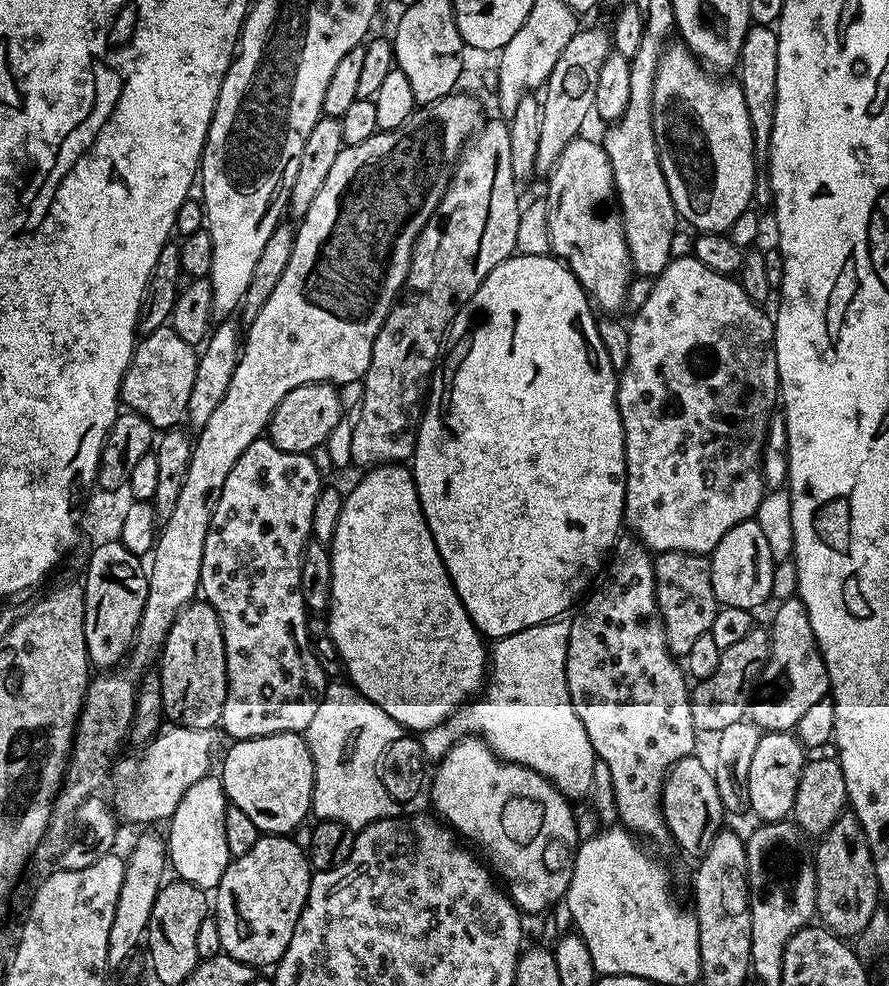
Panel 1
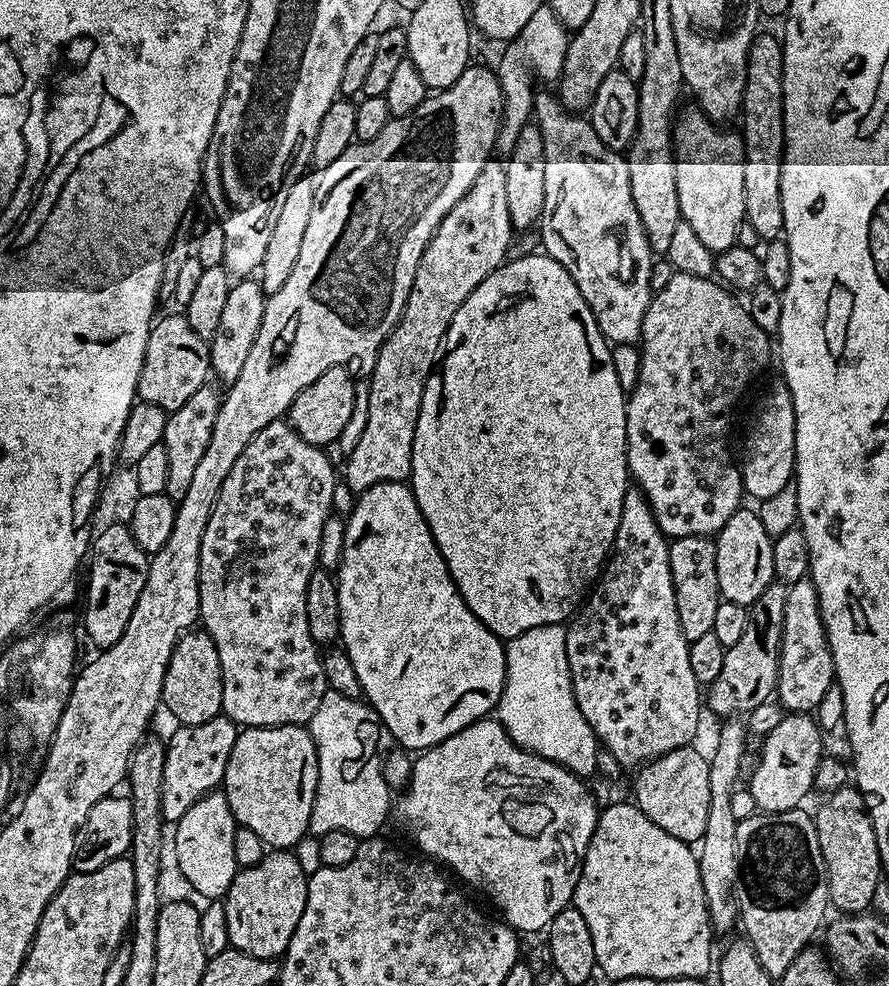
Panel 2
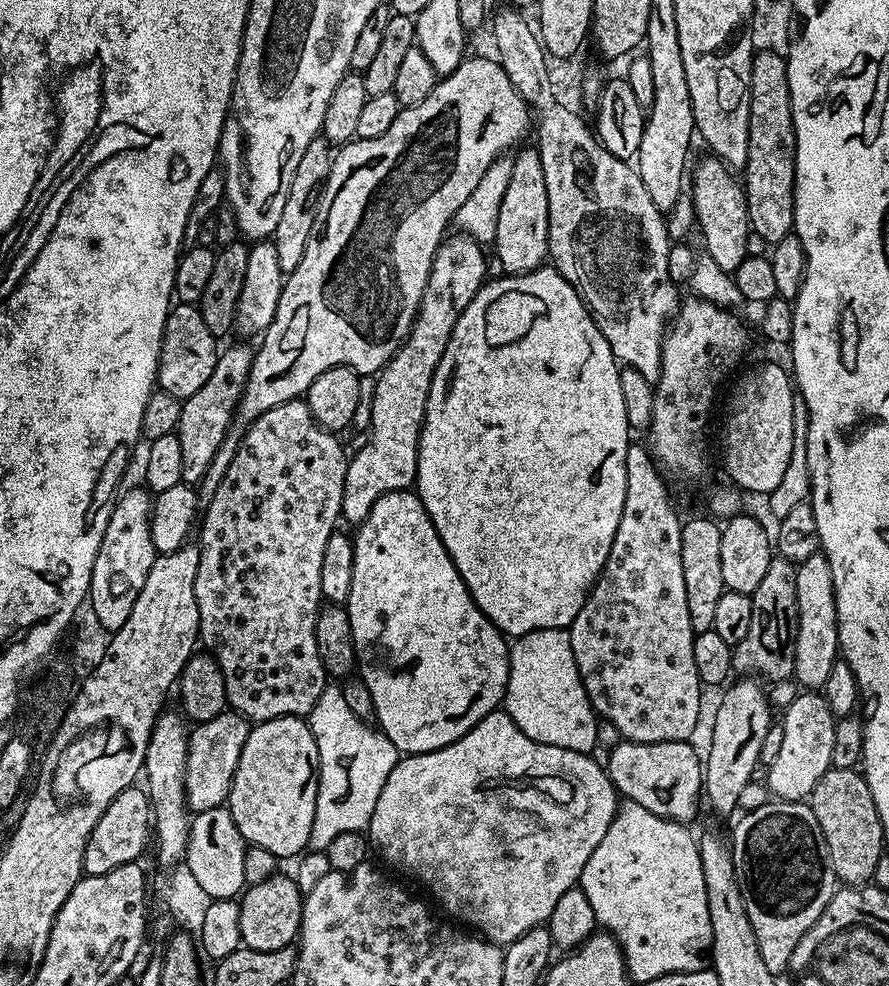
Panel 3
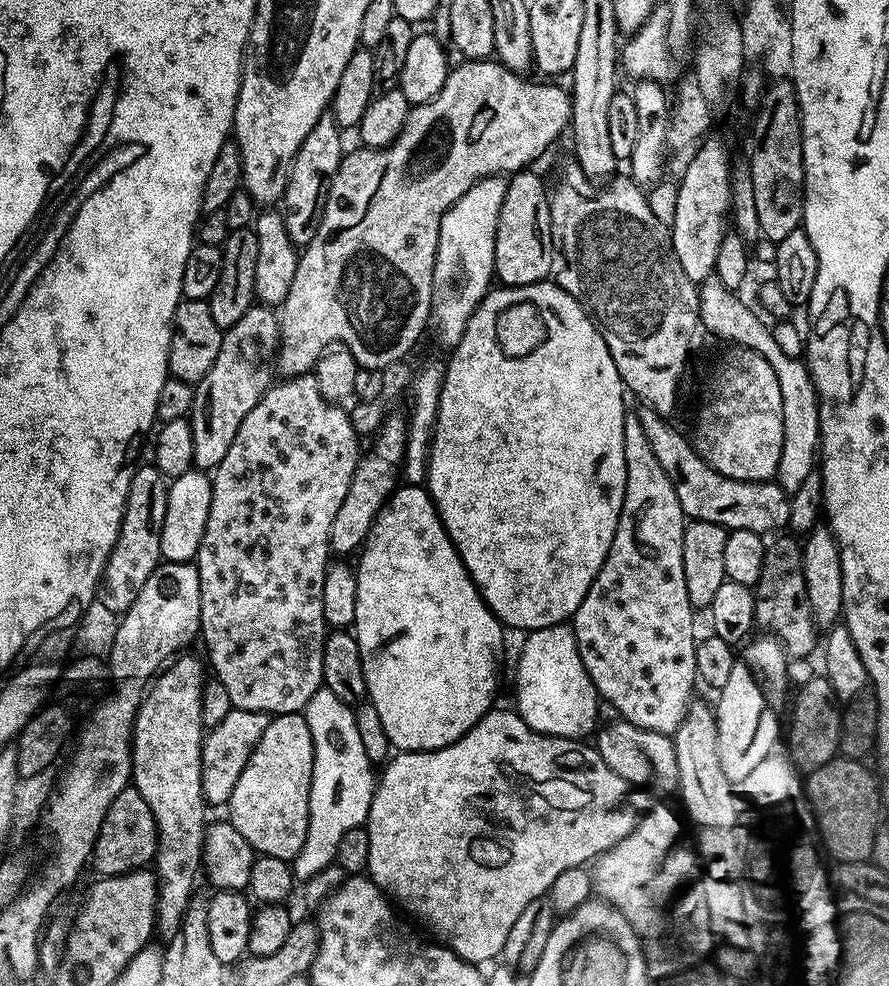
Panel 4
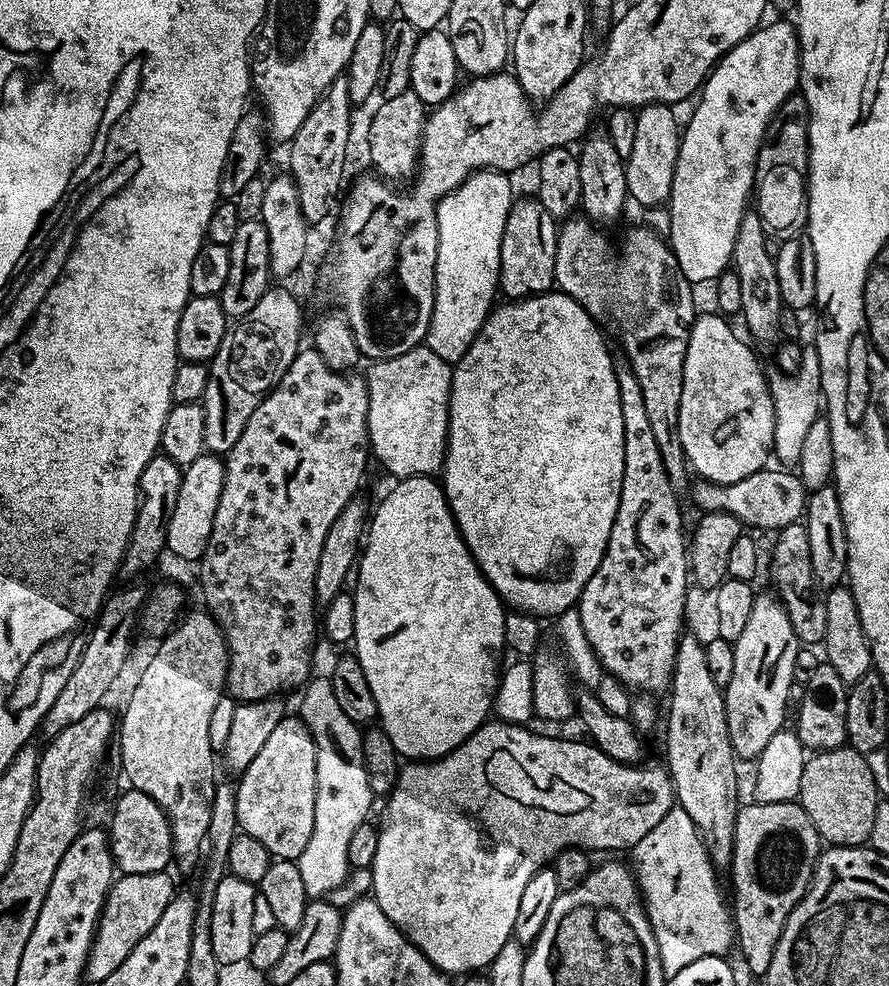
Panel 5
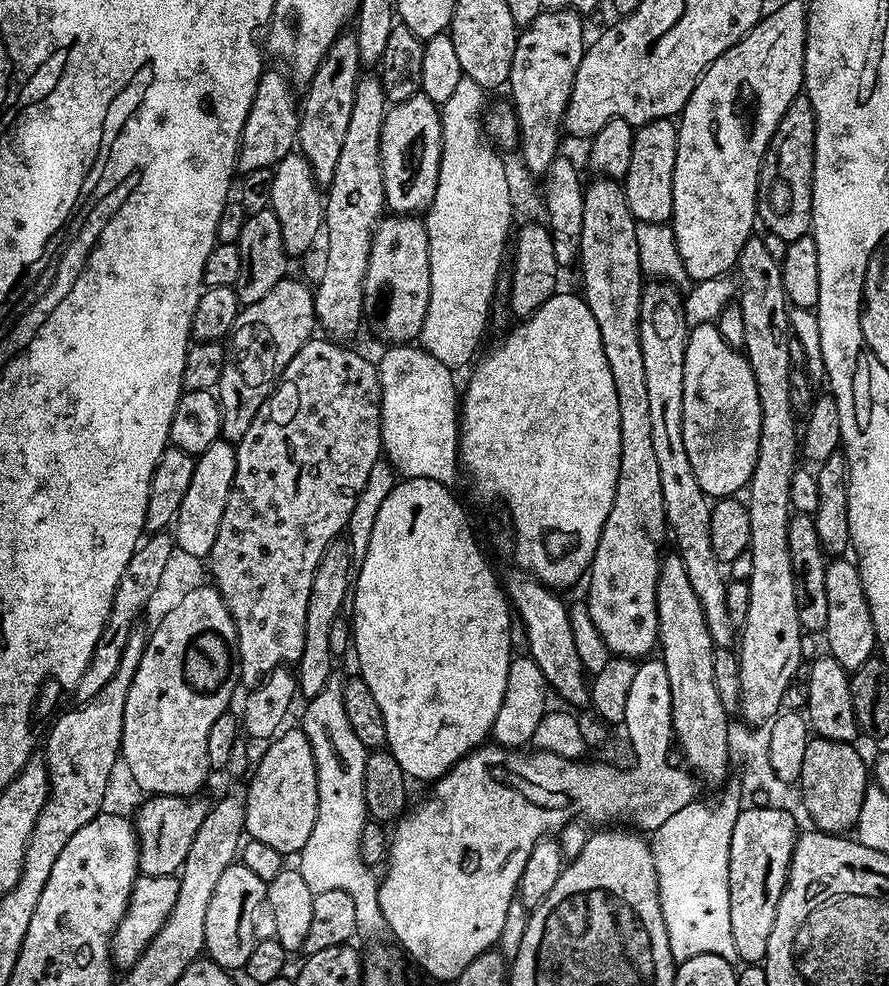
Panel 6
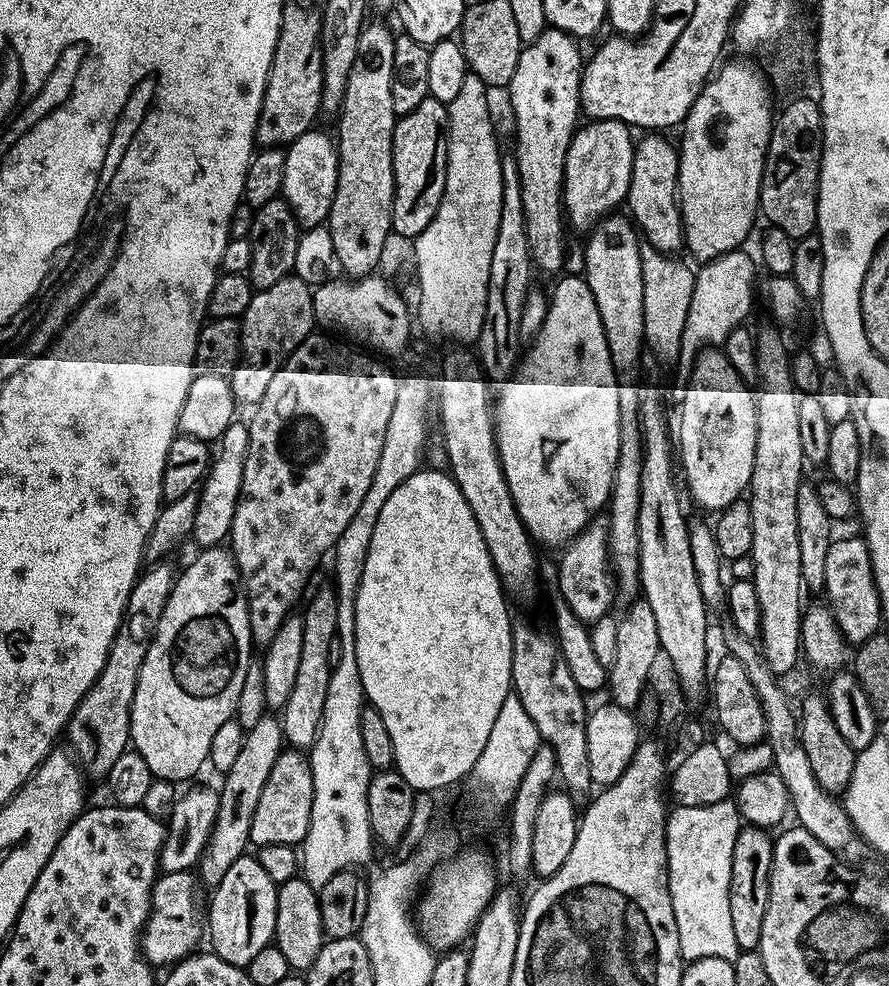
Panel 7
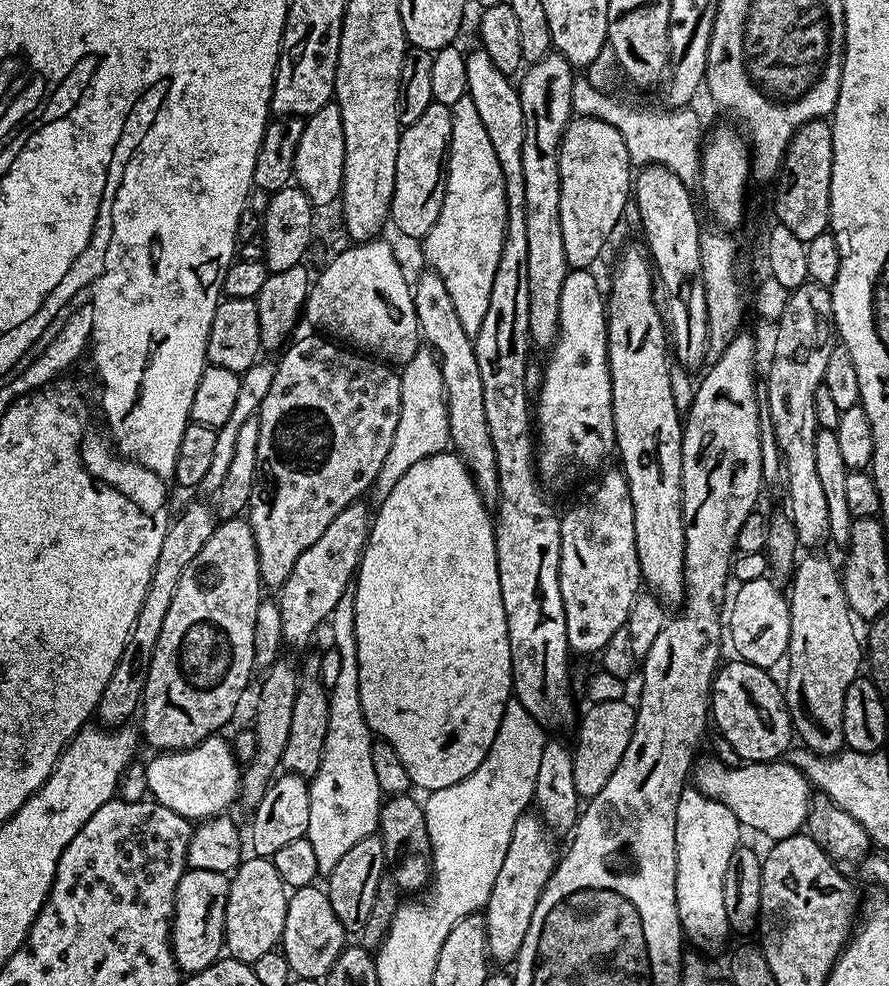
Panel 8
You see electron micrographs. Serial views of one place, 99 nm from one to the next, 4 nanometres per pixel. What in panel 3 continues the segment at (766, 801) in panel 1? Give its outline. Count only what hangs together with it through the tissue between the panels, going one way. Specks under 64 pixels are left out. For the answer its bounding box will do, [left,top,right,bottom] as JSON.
[766,690,837,801]

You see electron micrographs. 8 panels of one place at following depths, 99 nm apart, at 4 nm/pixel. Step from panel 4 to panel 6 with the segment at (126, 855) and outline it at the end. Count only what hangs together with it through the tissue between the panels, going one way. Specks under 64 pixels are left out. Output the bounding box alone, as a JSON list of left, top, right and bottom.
[134,795,210,876]

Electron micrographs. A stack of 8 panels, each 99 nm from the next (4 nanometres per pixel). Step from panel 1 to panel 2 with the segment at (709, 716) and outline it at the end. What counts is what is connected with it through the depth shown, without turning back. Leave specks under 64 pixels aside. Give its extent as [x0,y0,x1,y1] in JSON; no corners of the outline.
[706,582,788,718]

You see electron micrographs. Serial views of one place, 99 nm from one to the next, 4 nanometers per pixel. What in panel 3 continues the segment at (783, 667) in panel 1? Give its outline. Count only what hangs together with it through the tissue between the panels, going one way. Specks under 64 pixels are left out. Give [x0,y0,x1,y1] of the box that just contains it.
[794,554,838,690]

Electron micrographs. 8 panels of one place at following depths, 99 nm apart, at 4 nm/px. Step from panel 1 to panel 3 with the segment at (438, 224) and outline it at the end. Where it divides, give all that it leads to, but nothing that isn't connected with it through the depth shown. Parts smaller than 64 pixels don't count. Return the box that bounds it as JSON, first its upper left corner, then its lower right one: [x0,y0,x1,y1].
[340,235,486,526]

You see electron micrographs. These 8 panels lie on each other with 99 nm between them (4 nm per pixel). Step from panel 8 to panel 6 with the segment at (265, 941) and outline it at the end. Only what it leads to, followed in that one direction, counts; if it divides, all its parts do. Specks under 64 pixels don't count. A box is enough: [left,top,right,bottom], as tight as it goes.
[204,862,267,969]

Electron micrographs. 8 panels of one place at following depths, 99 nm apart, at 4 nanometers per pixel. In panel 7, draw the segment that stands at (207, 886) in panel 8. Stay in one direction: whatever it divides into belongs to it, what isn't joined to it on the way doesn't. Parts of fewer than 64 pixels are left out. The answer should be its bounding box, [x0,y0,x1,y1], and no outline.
[140,871,202,966]

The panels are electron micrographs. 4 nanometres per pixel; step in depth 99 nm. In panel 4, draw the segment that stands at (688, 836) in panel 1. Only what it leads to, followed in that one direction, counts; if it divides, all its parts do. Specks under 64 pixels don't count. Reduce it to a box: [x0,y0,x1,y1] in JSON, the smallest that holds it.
[595,720,680,795]

